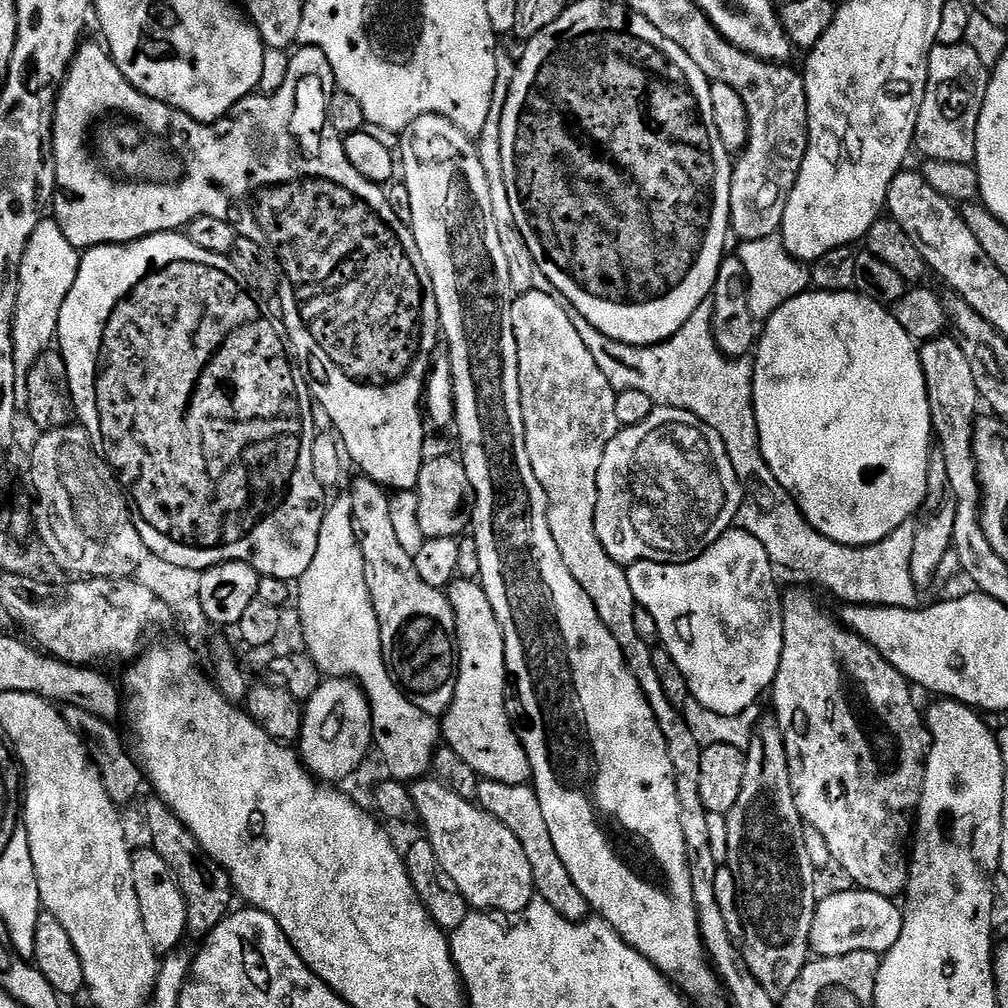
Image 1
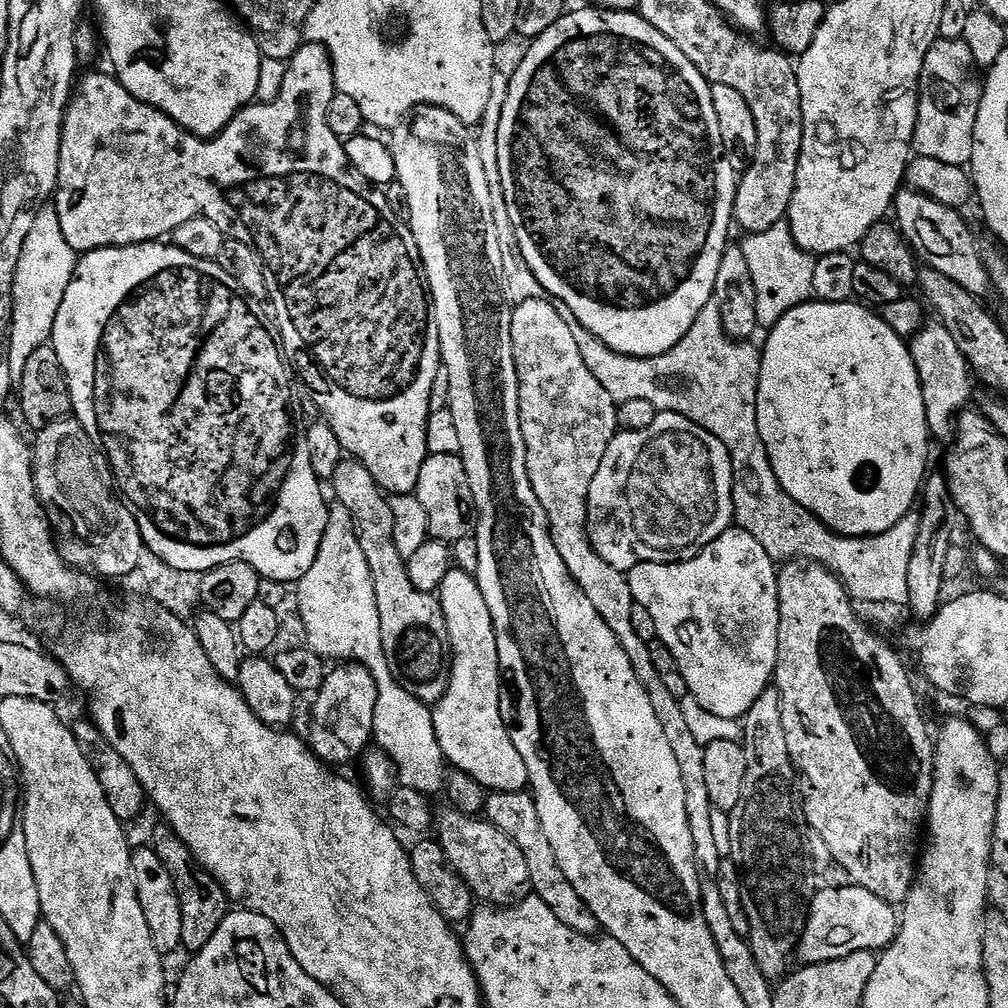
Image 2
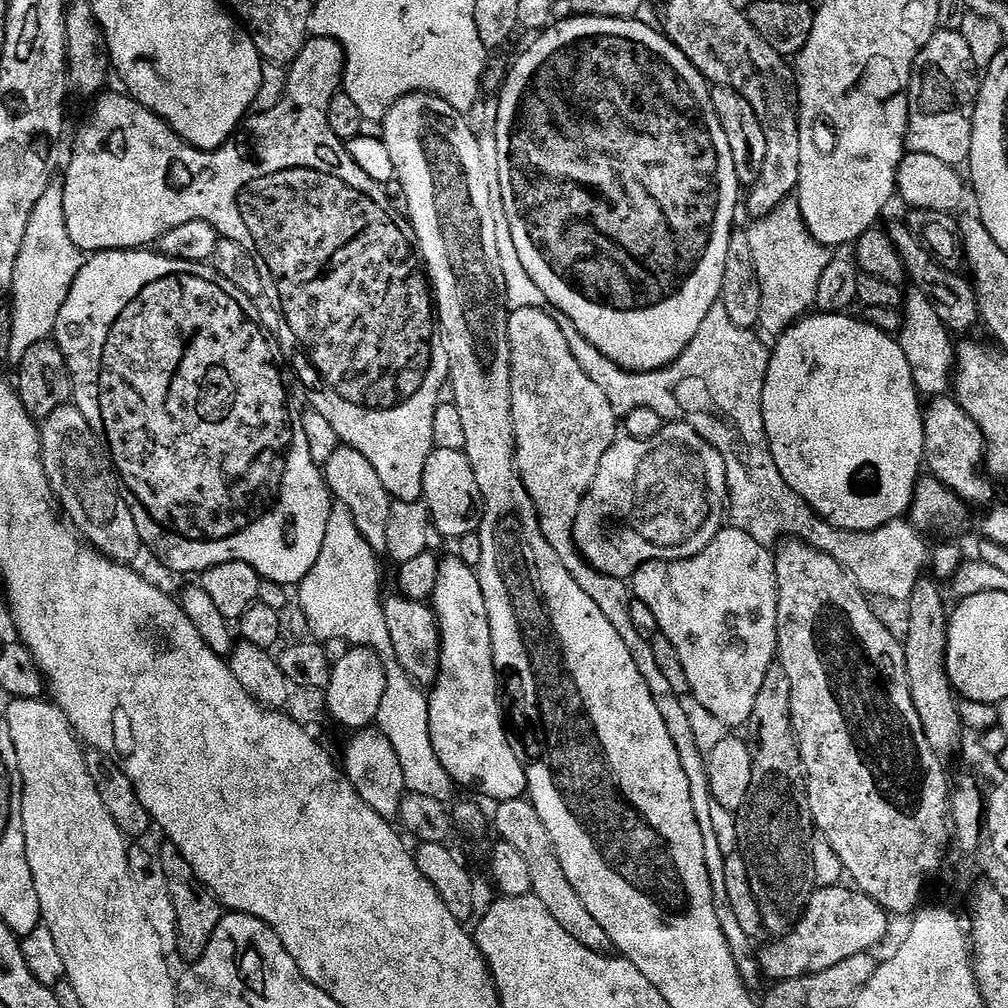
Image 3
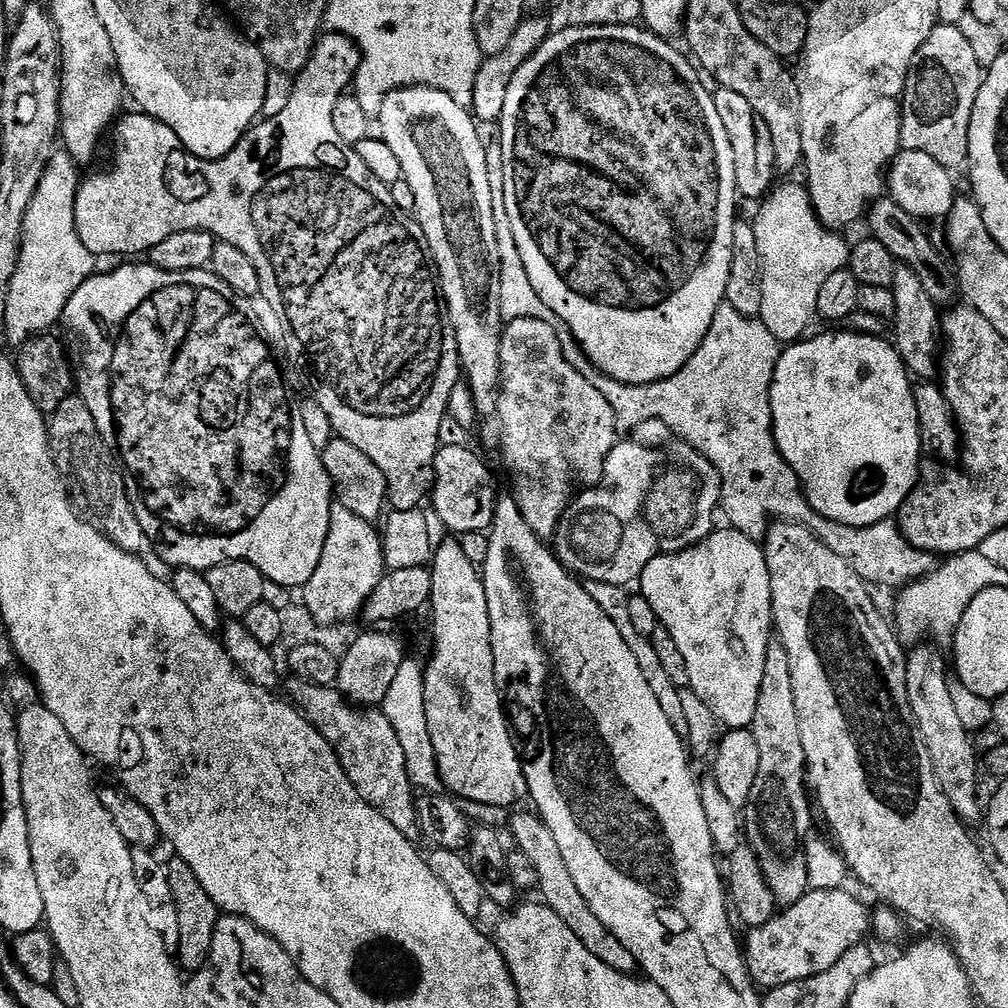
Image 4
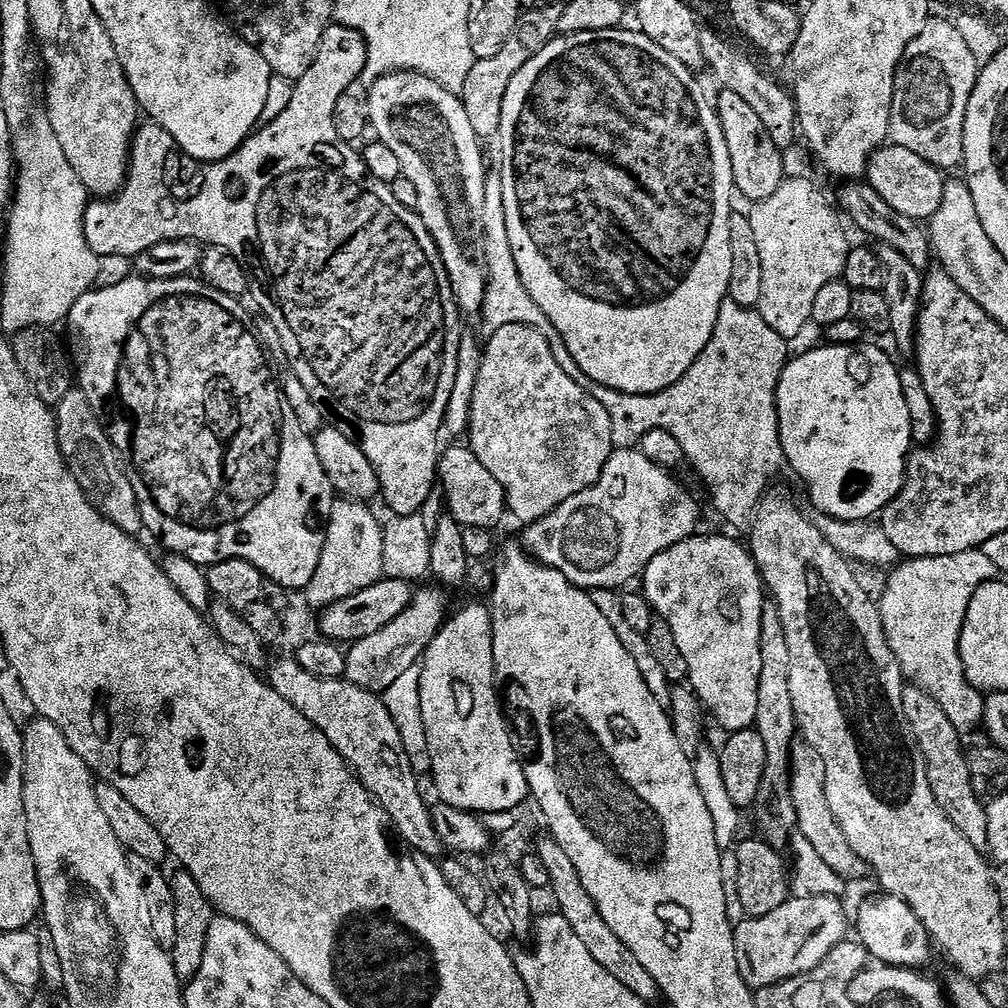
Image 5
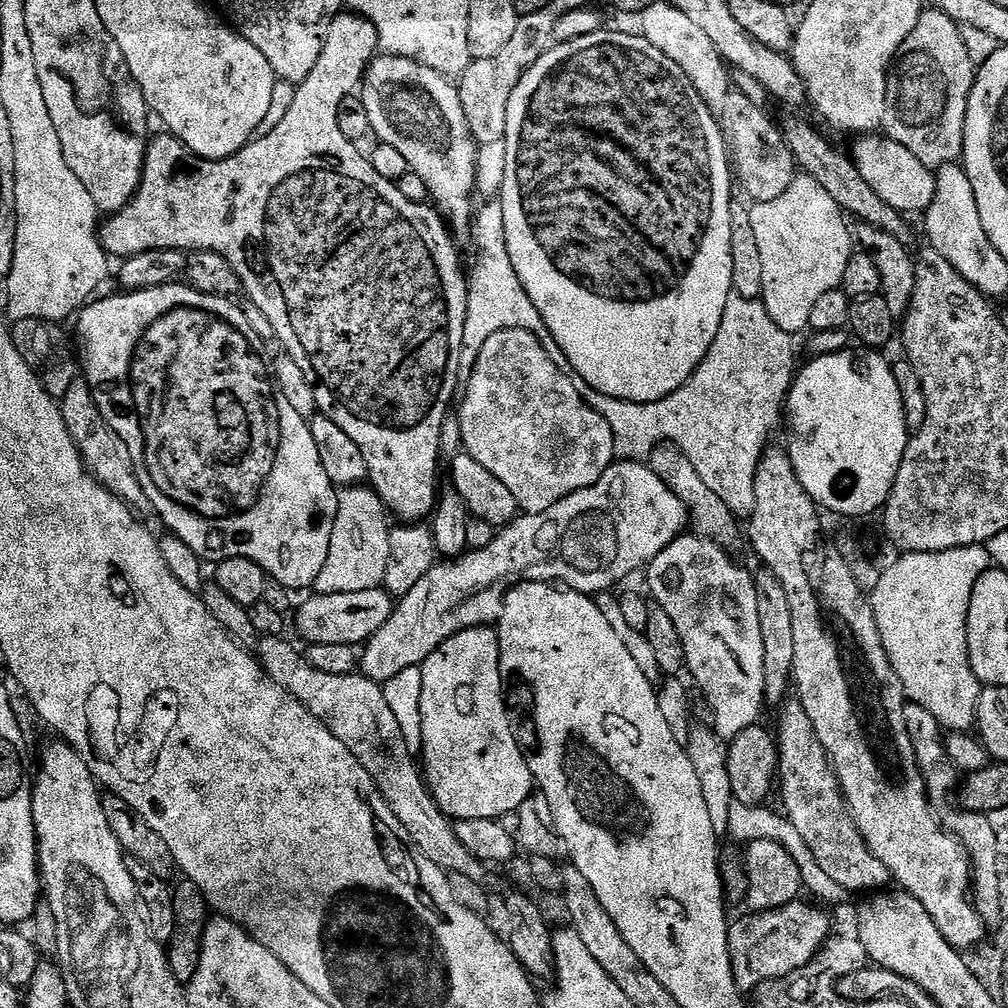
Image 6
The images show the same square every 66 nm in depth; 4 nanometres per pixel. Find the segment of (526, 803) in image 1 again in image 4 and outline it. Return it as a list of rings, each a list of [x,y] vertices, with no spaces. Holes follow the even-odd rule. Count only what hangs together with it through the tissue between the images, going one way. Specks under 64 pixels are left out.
[[[535,811],[520,812],[512,820],[512,840],[520,847],[517,848],[519,855],[530,858],[530,866],[534,866],[539,899],[550,910],[554,910],[554,914],[558,914],[558,918],[562,918],[566,926],[570,926],[578,942],[582,942],[582,946],[586,946],[586,950],[590,950],[590,954],[594,954],[598,962],[606,962],[610,970],[618,970],[627,976],[633,975],[638,968],[634,954],[630,954],[630,950],[626,950],[626,946],[622,946],[622,942],[618,942],[618,938],[614,938],[614,934],[610,934],[610,930],[606,930],[602,922],[598,922],[598,917],[594,915],[594,910],[590,910],[586,898],[578,894],[578,886],[574,886],[574,877],[566,867],[566,861],[562,859],[554,834],[550,834],[550,826],[546,826],[546,822]]]

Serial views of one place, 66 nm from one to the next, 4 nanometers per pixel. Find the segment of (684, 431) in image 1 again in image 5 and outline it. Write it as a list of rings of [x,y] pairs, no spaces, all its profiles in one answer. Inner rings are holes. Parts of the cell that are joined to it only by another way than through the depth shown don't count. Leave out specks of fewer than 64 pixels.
[[[636,448],[613,451],[594,486],[574,494],[574,498],[566,498],[546,518],[523,529],[523,547],[532,559],[558,570],[576,588],[623,589],[628,586],[623,584],[630,583],[635,576],[643,577],[648,563],[662,550],[670,550],[670,546],[678,546],[678,542],[697,535],[700,504],[672,476],[675,475],[669,469],[658,466]]]

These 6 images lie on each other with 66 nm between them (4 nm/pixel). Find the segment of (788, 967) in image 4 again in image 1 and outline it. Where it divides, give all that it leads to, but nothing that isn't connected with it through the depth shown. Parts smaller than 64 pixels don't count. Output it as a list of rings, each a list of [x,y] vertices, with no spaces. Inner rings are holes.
[[[836,892],[819,901],[814,914],[814,926],[810,930],[811,951],[817,957],[841,956],[855,952],[887,954],[898,942],[904,925],[901,905],[895,899],[865,892]]]

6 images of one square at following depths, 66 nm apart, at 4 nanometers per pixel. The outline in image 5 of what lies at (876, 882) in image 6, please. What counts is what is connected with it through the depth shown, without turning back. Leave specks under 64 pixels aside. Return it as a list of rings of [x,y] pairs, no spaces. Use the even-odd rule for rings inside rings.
[[[803,742],[792,745],[792,793],[797,829],[814,845],[816,853],[834,869],[834,874],[841,876],[845,882],[862,879],[864,872],[866,876],[866,865],[862,858],[858,858],[858,854],[854,854],[850,842],[846,842],[846,834],[842,834],[842,826],[838,826],[838,818],[834,818],[830,802],[826,802],[826,766],[820,755]]]

